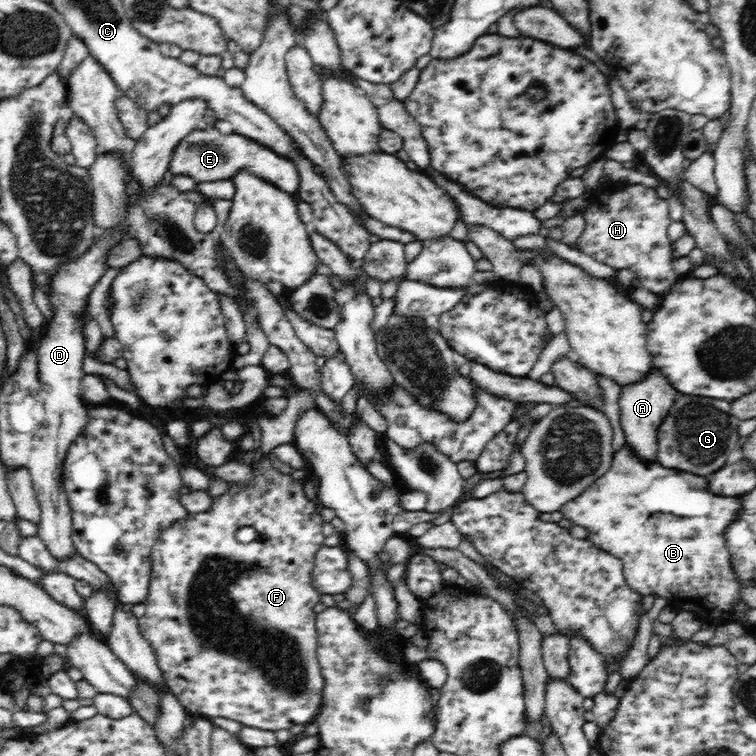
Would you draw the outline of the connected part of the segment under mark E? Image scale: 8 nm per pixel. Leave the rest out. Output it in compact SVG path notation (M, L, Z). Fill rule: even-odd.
M203 126L187 134L176 146L169 162L168 176L189 176L196 184L231 179L236 172L247 170L254 176L262 176L284 192L295 195L300 186L296 165L263 144L248 137L230 133L222 134L216 127Z

